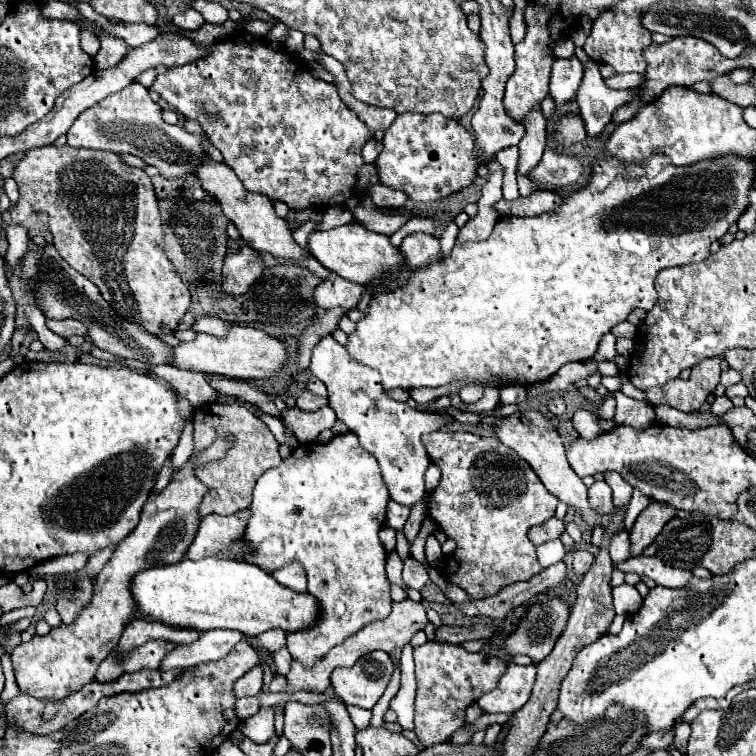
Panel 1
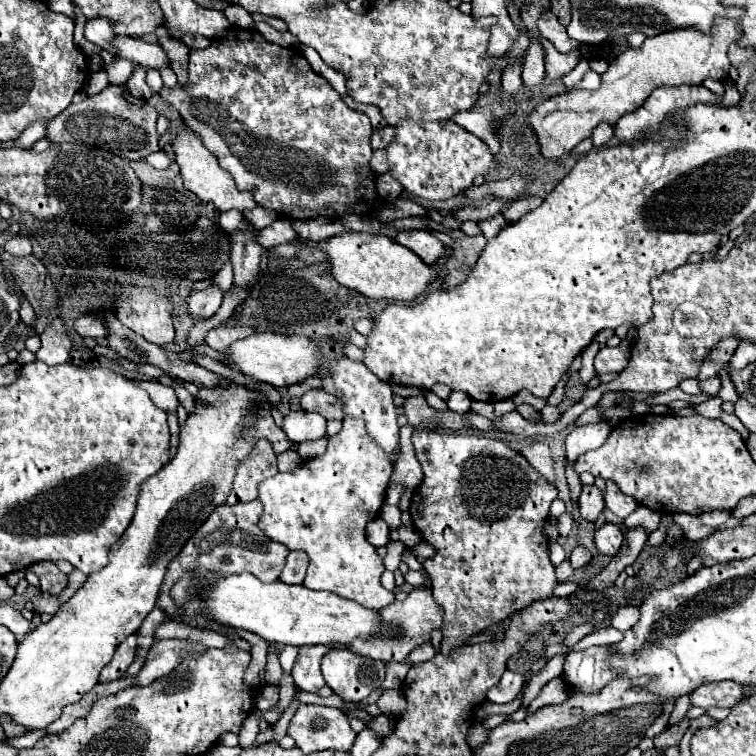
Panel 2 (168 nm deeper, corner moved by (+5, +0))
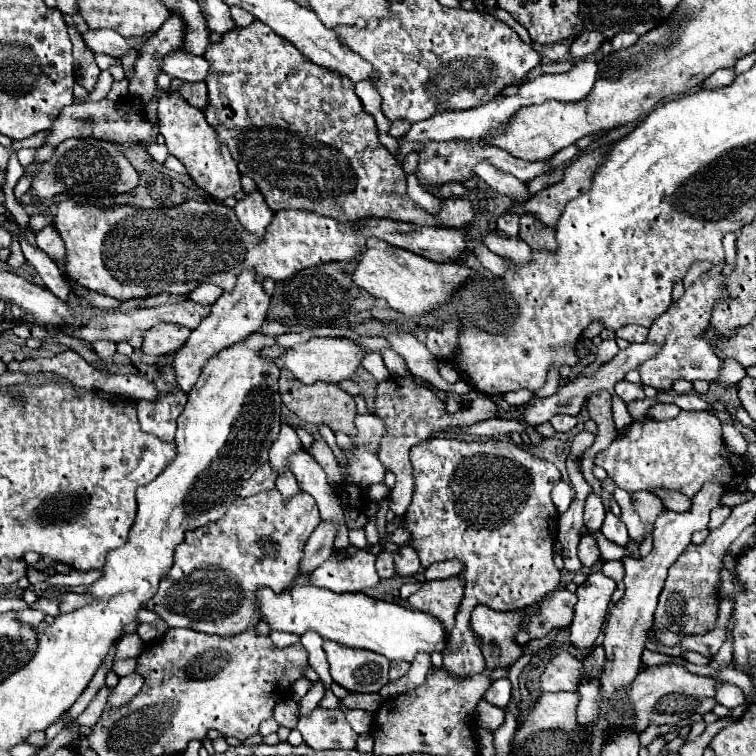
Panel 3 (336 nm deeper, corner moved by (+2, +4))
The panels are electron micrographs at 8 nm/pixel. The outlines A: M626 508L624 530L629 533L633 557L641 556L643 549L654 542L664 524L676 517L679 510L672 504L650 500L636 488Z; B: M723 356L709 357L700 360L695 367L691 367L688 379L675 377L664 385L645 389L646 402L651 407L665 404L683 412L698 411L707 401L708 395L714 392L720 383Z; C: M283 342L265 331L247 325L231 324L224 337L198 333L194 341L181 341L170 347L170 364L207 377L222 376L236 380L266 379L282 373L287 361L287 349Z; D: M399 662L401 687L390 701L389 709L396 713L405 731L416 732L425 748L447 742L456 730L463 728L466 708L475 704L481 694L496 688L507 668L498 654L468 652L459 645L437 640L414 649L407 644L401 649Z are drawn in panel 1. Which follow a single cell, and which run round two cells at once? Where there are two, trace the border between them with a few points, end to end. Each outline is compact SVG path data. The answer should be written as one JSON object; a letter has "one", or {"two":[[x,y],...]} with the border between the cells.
{"A":{"two":[[651,500],[637,515],[629,533]]},"B":"one","C":"one","D":{"two":[[413,649],[412,658],[416,681],[412,720],[414,729]]}}

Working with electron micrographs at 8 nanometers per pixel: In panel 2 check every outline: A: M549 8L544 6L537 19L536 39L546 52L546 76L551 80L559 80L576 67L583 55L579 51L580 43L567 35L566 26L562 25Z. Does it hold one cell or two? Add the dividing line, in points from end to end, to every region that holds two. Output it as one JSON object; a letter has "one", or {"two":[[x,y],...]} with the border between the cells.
{"A":{"two":[[538,34],[540,33],[544,36],[560,52],[566,52],[571,48],[578,48]]}}

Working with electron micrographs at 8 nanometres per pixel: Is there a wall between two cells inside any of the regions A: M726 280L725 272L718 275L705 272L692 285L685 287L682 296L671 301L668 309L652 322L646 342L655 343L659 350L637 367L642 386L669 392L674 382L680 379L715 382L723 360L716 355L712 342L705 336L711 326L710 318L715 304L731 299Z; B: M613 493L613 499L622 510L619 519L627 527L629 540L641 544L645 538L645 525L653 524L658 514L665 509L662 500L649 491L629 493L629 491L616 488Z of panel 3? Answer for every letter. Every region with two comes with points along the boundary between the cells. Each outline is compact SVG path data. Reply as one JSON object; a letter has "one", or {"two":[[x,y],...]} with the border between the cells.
{"A":"one","B":"one"}

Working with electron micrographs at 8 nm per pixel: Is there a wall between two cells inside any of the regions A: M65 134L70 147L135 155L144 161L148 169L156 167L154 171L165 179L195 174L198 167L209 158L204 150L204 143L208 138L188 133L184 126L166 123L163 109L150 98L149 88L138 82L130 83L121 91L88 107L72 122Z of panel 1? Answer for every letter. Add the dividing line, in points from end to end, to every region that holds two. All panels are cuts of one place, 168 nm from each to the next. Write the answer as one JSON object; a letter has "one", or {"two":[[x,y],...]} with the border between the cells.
{"A":"one"}

